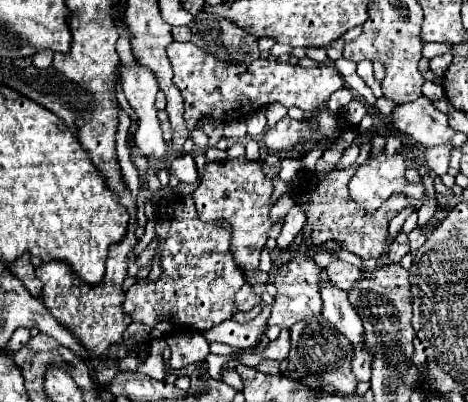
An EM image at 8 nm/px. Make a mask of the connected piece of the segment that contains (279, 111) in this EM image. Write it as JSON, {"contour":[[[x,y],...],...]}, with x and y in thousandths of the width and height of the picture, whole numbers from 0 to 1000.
{"contour":[[[583,256],[571,261],[564,279],[571,294],[571,313],[566,318],[566,326],[571,326],[613,286],[615,271],[596,256]]]}

